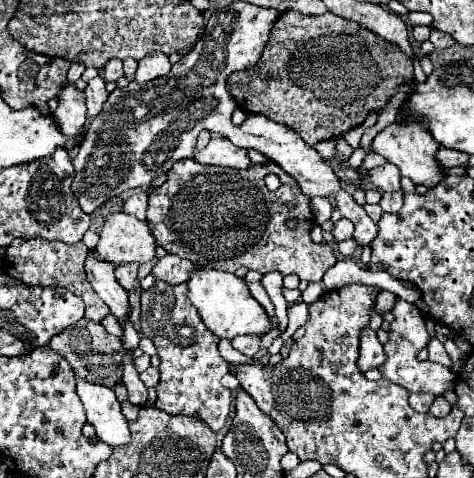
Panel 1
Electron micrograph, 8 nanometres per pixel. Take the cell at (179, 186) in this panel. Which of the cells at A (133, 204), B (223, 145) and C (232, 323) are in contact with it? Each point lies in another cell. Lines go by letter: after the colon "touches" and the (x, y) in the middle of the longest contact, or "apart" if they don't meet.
A: touches (147, 206)
B: touches (198, 161)
C: touches (218, 269)

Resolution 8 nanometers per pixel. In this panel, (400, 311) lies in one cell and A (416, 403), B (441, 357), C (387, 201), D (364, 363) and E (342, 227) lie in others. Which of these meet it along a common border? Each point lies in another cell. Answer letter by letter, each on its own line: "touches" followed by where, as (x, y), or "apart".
A: touches (424, 392)
B: touches (441, 364)
C: apart
D: touches (385, 356)
E: apart

